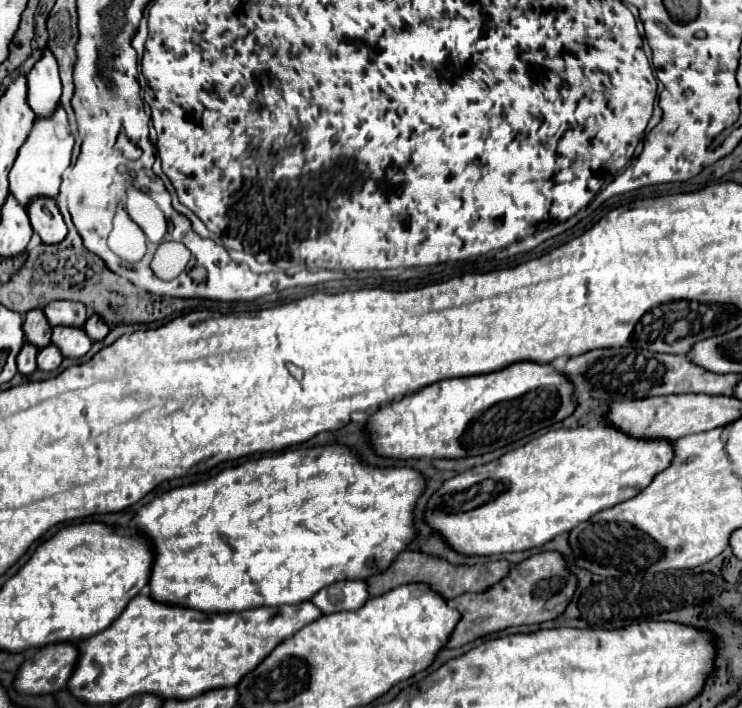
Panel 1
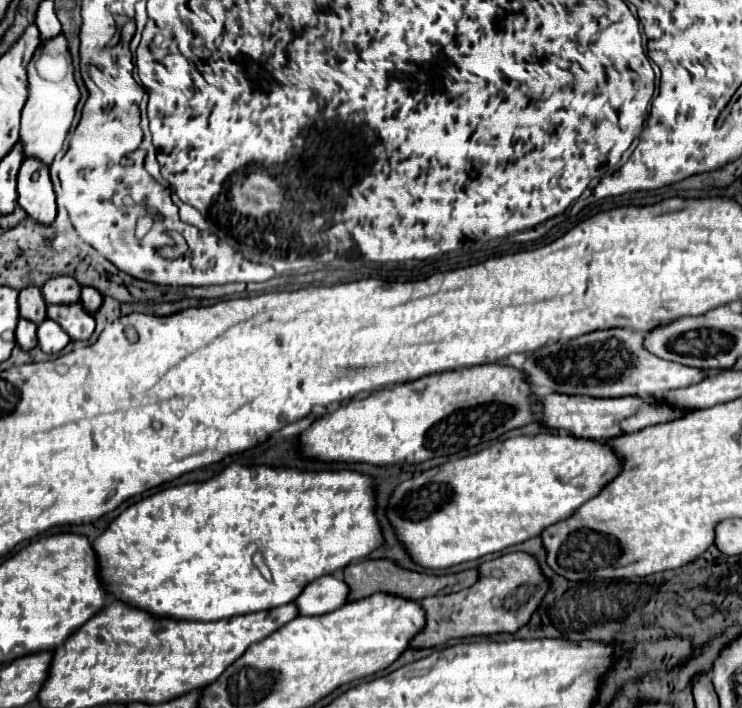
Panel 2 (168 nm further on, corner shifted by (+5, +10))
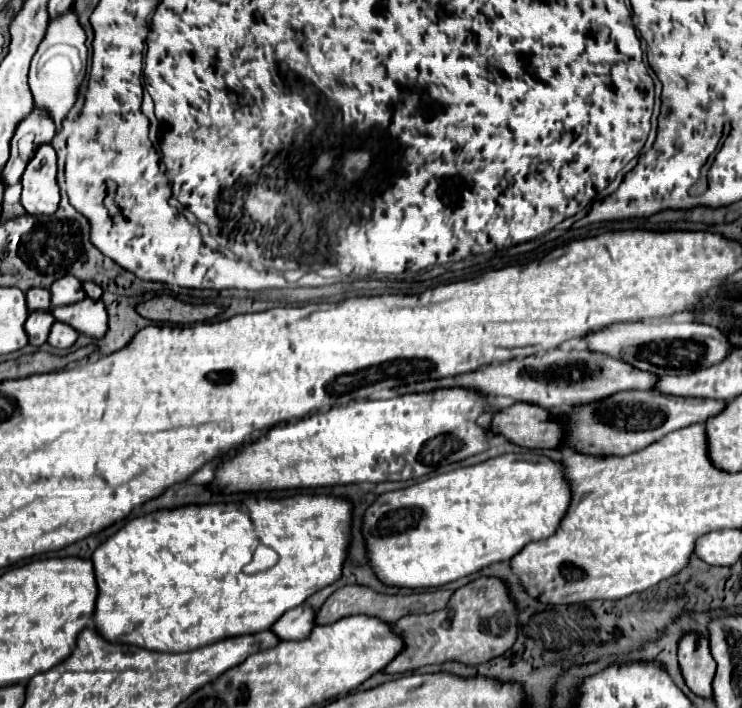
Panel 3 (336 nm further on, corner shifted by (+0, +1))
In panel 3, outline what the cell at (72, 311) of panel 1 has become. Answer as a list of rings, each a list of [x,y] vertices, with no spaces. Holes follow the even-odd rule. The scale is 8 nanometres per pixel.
[[[70,275],[54,281],[54,285],[50,287],[50,293],[52,293],[52,307],[72,305],[72,303],[78,303],[86,297],[82,283],[76,277],[70,277]]]

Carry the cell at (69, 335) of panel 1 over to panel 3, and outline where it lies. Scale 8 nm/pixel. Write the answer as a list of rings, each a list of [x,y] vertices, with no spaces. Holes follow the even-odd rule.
[[[88,297],[74,305],[54,307],[52,315],[56,321],[70,325],[82,335],[88,335],[92,339],[102,339],[102,335],[108,329],[108,315],[102,301],[90,301]]]

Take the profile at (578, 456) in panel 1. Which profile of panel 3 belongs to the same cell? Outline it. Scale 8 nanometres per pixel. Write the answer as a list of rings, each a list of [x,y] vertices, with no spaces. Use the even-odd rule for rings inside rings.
[[[524,451],[506,453],[472,467],[460,467],[450,473],[430,477],[406,489],[382,493],[364,517],[362,533],[368,543],[370,565],[386,585],[418,589],[442,587],[492,563],[512,559],[528,543],[548,539],[556,533],[572,501],[570,481],[564,473],[566,467],[562,461]]]

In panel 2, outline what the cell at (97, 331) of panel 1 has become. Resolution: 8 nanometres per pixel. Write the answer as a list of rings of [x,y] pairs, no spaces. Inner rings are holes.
[[[83,286],[83,290],[81,290],[81,302],[83,302],[83,306],[85,306],[87,312],[95,312],[101,306],[103,296],[97,292],[97,288]]]

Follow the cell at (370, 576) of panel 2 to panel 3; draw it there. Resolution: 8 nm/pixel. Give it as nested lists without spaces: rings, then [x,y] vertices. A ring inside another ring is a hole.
[[[346,585],[342,589],[338,589],[336,593],[330,595],[330,599],[320,607],[318,615],[316,615],[316,623],[320,625],[328,625],[334,623],[342,617],[348,615],[372,615],[390,623],[396,623],[398,619],[402,619],[408,613],[434,613],[440,609],[446,609],[450,605],[450,597],[454,595],[454,591],[450,589],[436,589],[436,591],[426,591],[426,593],[412,593],[412,595],[386,595],[386,593],[378,593],[366,585]]]

